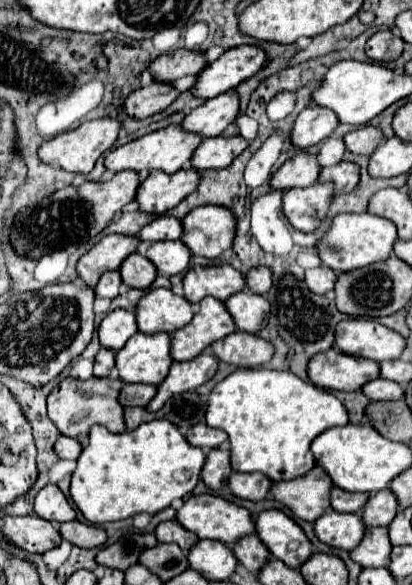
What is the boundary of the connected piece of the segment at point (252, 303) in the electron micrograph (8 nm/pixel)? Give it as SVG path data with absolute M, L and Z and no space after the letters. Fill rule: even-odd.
M246 289L228 297L224 301L224 307L232 315L236 329L246 333L258 333L260 329L264 329L270 315L270 305L266 305L266 299Z

